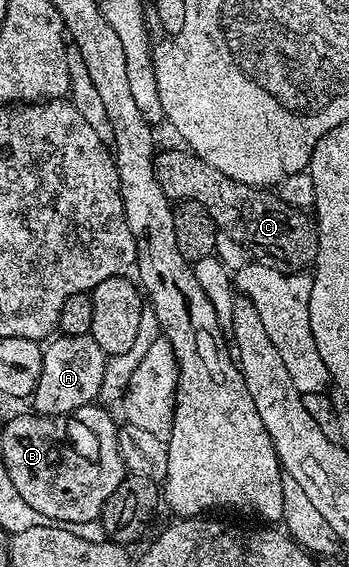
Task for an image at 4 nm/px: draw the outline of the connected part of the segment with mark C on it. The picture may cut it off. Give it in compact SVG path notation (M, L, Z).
M187 148L180 150L161 149L156 159L156 179L162 184L162 192L173 203L196 201L206 208L206 212L213 218L217 231L228 238L233 238L240 246L245 246L252 255L251 261L261 262L270 268L278 268L287 274L299 274L307 271L316 260L316 223L307 213L295 210L284 203L276 192L268 188L247 186L241 182L230 180L230 176L222 176L218 168L210 168L206 160L192 153Z

